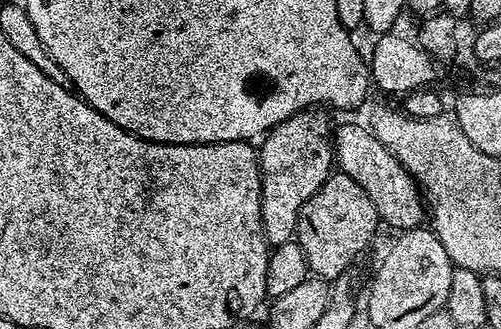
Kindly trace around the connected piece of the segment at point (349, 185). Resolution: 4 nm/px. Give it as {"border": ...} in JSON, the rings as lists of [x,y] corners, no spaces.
{"border":[[[335,171],[325,179],[317,195],[301,207],[294,240],[298,241],[301,251],[305,251],[308,270],[316,277],[334,283],[366,251],[378,229],[381,229],[381,222],[373,199],[369,199],[349,175]]]}

